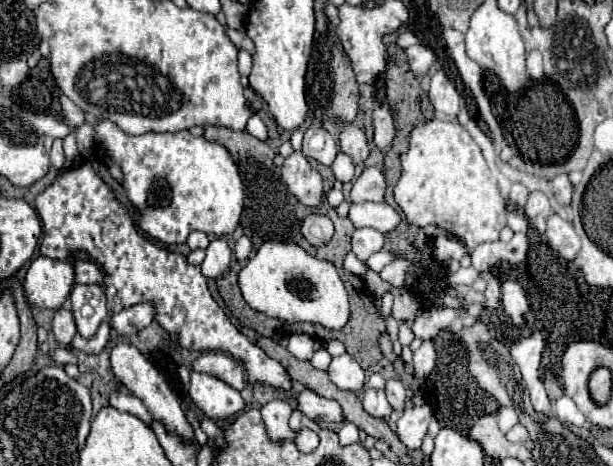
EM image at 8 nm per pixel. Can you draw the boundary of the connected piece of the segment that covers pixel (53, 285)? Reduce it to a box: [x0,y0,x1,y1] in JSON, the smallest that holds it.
[23,256,73,308]

